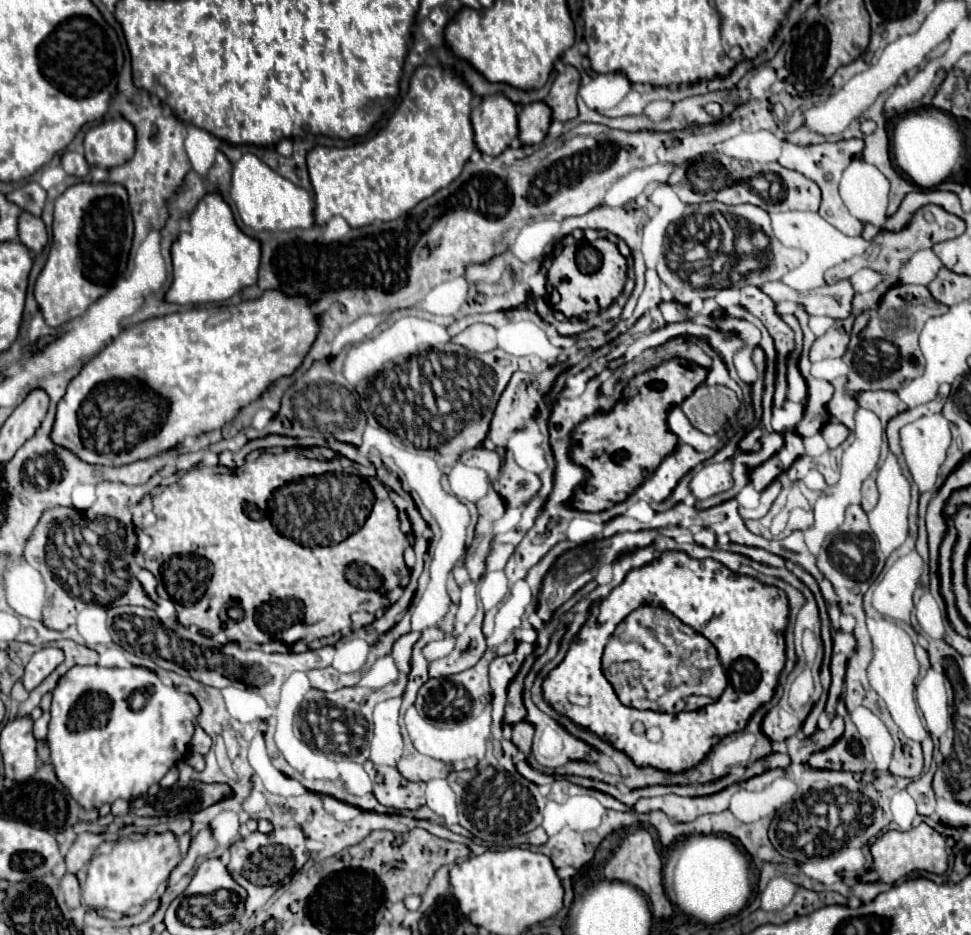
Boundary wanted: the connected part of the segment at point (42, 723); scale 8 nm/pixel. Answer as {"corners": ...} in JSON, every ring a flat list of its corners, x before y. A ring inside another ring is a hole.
{"corners":[[44,712,44,714,34,722,34,738,36,738,36,740,44,740,44,738,46,738,48,722,50,722,50,714,48,714,48,712]]}

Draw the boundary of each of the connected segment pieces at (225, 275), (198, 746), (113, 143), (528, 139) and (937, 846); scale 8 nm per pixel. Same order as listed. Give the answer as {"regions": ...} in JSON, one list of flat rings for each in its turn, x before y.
{"regions":[[[210,192,188,216,188,230,180,232,172,242,172,284,164,294,166,302,174,304,204,304,220,302,246,286,256,284,260,266,260,242,246,236,234,216,228,202,218,192]],[[196,724,194,735,190,742,190,751,205,755,209,752,212,743,211,737,208,736,208,734,198,724]],[[124,118,108,120,90,128,84,140,84,154,88,164,102,168,124,164,134,156,134,148,136,132,134,126]],[[532,102,520,110,518,120,520,120,522,144,526,144,526,146,540,144,552,122,552,110,544,102]],[[920,824,908,832,888,830,884,832,872,846,870,854,874,858,874,868,882,882,894,884,896,880,912,874,912,872,932,872,932,874,944,874,948,868,948,854,946,854,946,842,944,838,930,828,928,824]]]}

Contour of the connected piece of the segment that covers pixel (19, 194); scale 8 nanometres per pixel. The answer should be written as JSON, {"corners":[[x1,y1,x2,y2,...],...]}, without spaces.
{"corners":[[28,182,24,186,20,186,18,190,8,194,8,200,16,202,22,210,40,216,42,208,44,208,44,200,46,200,46,190,38,184,38,182]]}

